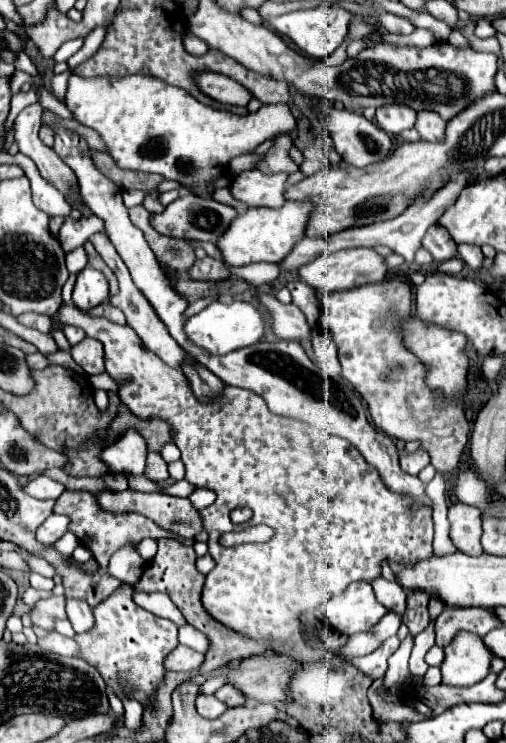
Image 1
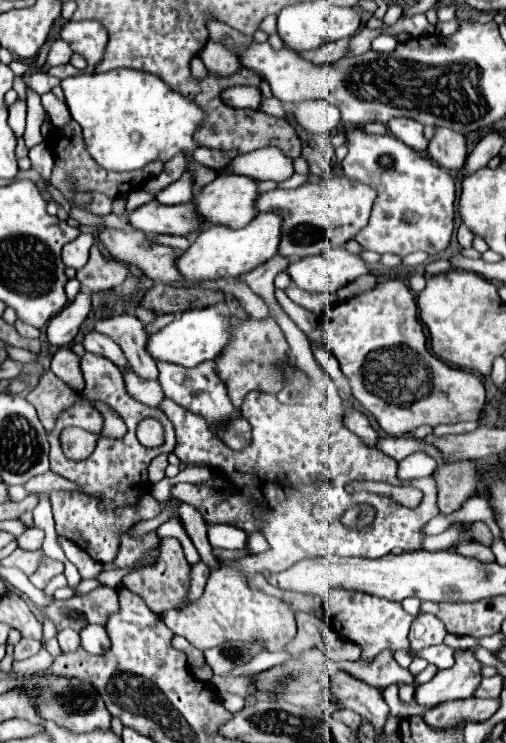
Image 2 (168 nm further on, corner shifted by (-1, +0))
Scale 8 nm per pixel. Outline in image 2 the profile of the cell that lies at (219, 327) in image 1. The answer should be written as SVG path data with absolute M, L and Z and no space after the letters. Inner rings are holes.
M216 307L206 309L190 309L184 311L180 317L176 317L172 323L168 323L158 333L152 333L148 337L148 353L156 361L166 361L182 367L196 367L208 359L216 359L220 351L230 341L230 315L222 315L216 311Z

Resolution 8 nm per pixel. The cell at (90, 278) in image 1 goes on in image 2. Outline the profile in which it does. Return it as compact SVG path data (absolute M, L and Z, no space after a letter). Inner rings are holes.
M80 293L72 303L68 303L64 307L64 311L60 311L48 323L48 327L46 327L48 343L54 347L68 347L74 341L74 337L76 337L82 321L86 319L88 311L90 311L90 295Z

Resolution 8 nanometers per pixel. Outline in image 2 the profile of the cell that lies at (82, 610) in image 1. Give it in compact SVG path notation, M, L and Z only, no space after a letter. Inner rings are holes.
M88 625L80 631L82 647L92 655L102 655L110 647L110 639L102 625Z

